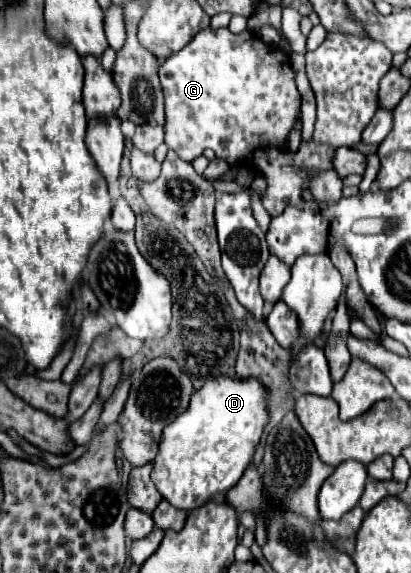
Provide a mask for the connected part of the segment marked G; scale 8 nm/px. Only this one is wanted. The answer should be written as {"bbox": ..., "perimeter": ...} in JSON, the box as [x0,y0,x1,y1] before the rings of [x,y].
{"bbox":[160,29,334,217],"perimeter":[[[206,29],[200,31],[184,49],[168,57],[160,65],[160,83],[164,89],[164,105],[166,105],[166,145],[174,149],[184,161],[194,161],[202,155],[204,149],[216,151],[216,155],[230,165],[246,159],[252,153],[252,165],[266,177],[268,189],[262,205],[266,211],[276,217],[280,215],[286,205],[302,205],[302,189],[308,185],[308,171],[322,171],[330,169],[330,157],[334,149],[328,145],[302,145],[296,155],[282,153],[282,145],[296,123],[300,111],[300,93],[294,83],[294,73],[290,69],[290,59],[276,47],[270,49],[268,45],[260,43],[248,31],[234,35],[228,29]]]}

